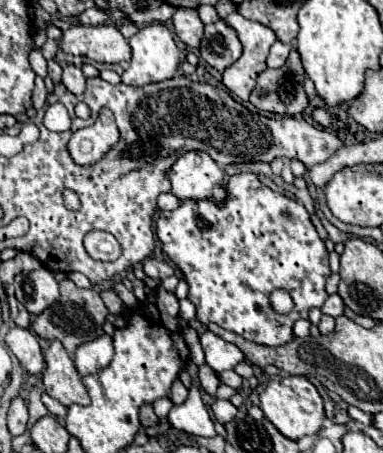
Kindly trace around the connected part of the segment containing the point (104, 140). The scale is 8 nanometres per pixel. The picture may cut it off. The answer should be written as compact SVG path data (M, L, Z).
M103 108L93 126L81 128L71 136L69 152L73 160L81 166L97 162L115 142L119 140L119 130L111 110Z

